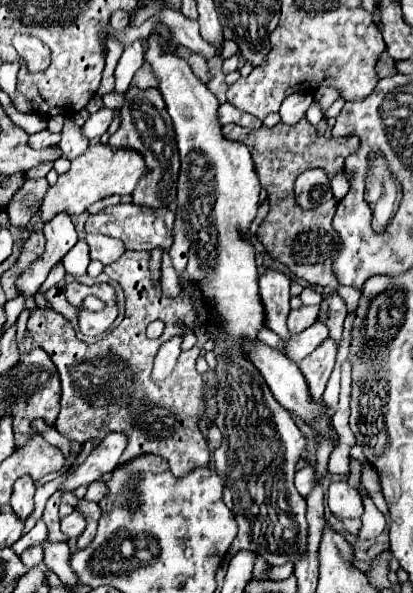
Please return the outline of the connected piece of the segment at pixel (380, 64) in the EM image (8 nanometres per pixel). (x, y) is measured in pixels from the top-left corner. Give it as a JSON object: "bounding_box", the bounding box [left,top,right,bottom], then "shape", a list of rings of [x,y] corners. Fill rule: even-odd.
{"bounding_box":[376,50,396,78],"shape":[[[384,50],[380,56],[378,56],[378,62],[376,62],[376,72],[378,72],[378,78],[386,78],[386,76],[390,76],[390,74],[396,72],[396,68],[394,68],[394,60],[388,56],[386,50]],[[380,56],[386,56],[386,58],[380,60]]]}

